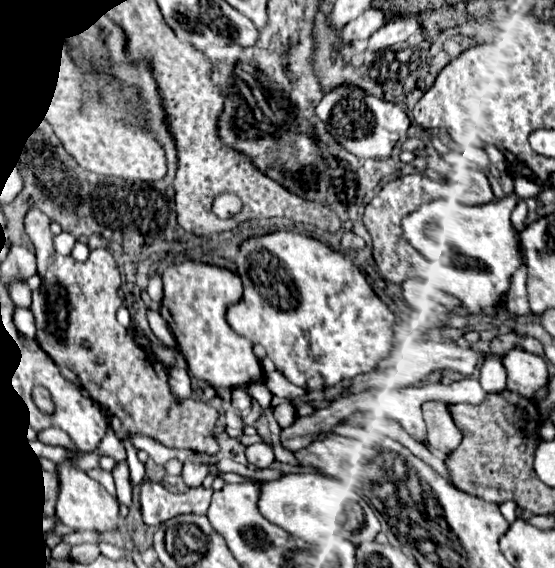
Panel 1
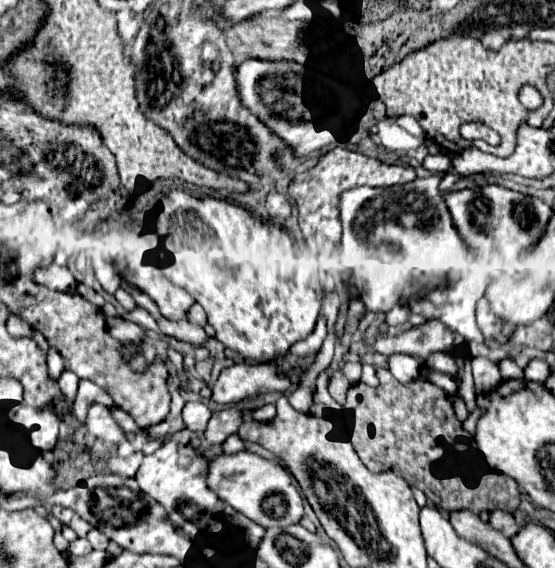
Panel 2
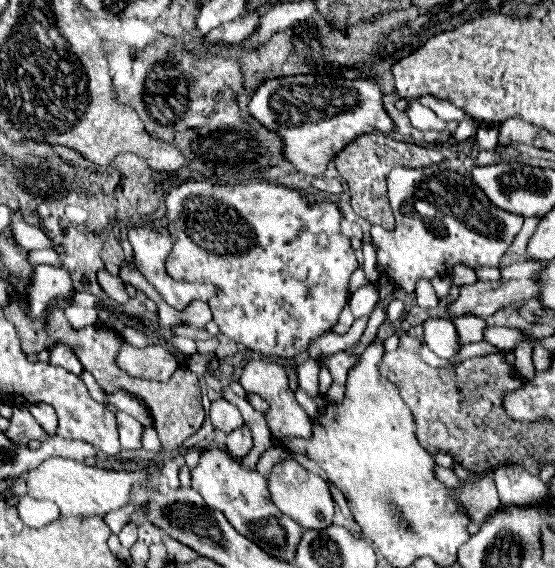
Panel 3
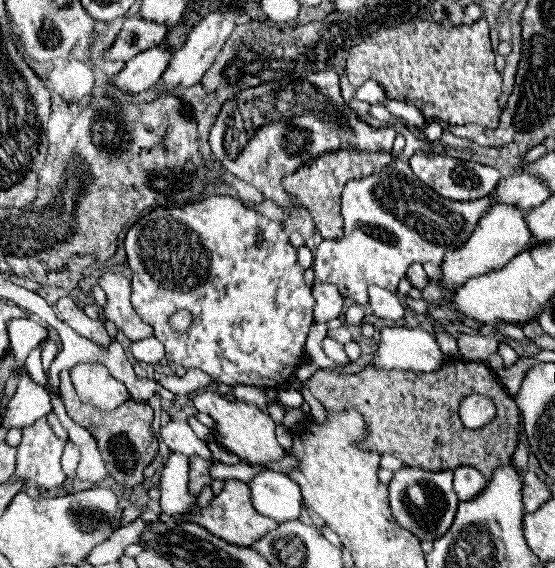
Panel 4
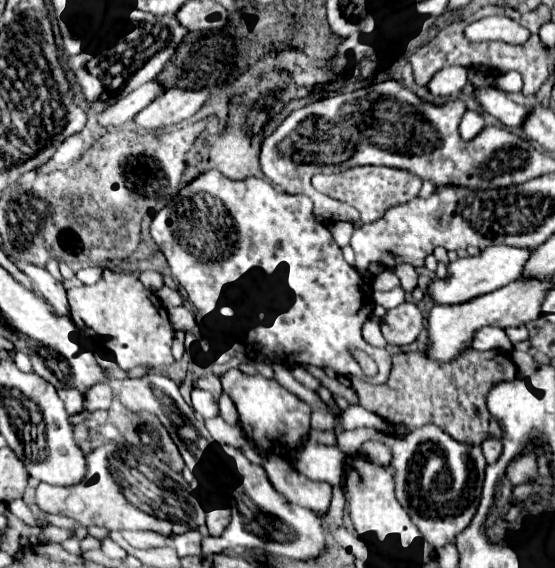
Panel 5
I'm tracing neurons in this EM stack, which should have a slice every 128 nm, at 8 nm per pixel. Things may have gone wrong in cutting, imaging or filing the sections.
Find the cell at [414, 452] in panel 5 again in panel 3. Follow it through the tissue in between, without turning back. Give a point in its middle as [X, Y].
[479, 497]

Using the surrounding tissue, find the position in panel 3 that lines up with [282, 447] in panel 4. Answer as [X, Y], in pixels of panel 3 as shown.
[317, 435]

